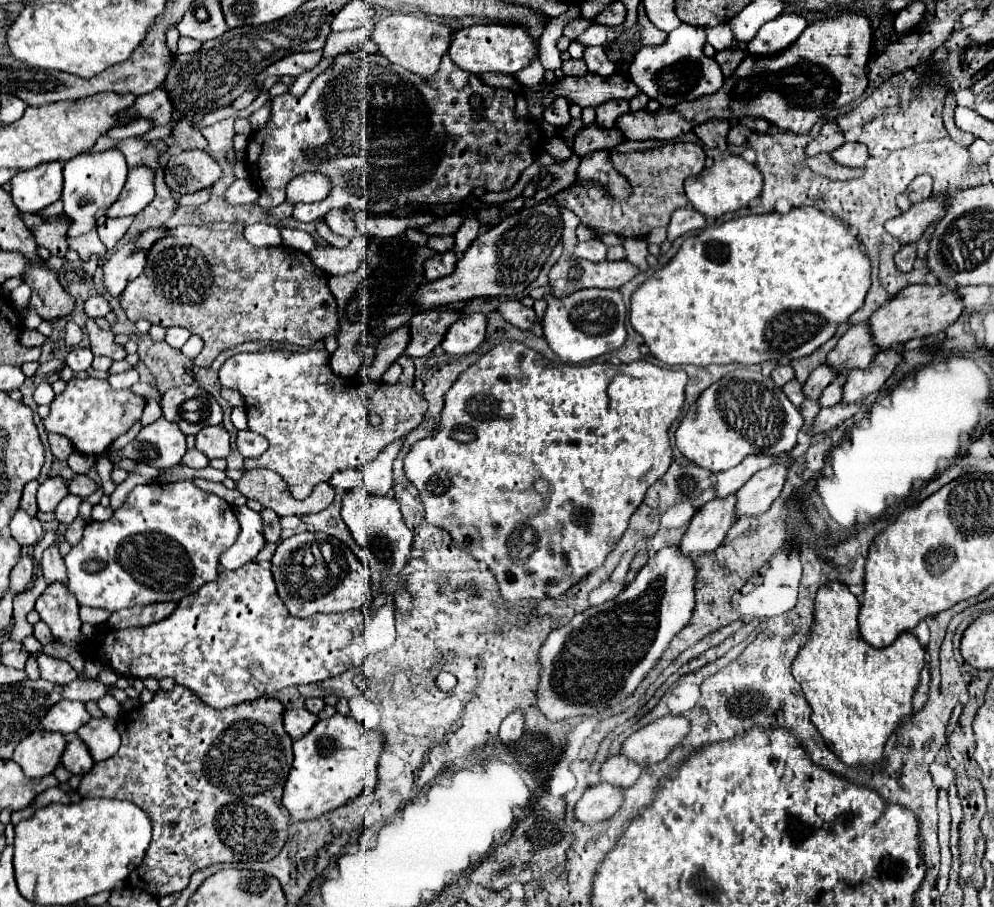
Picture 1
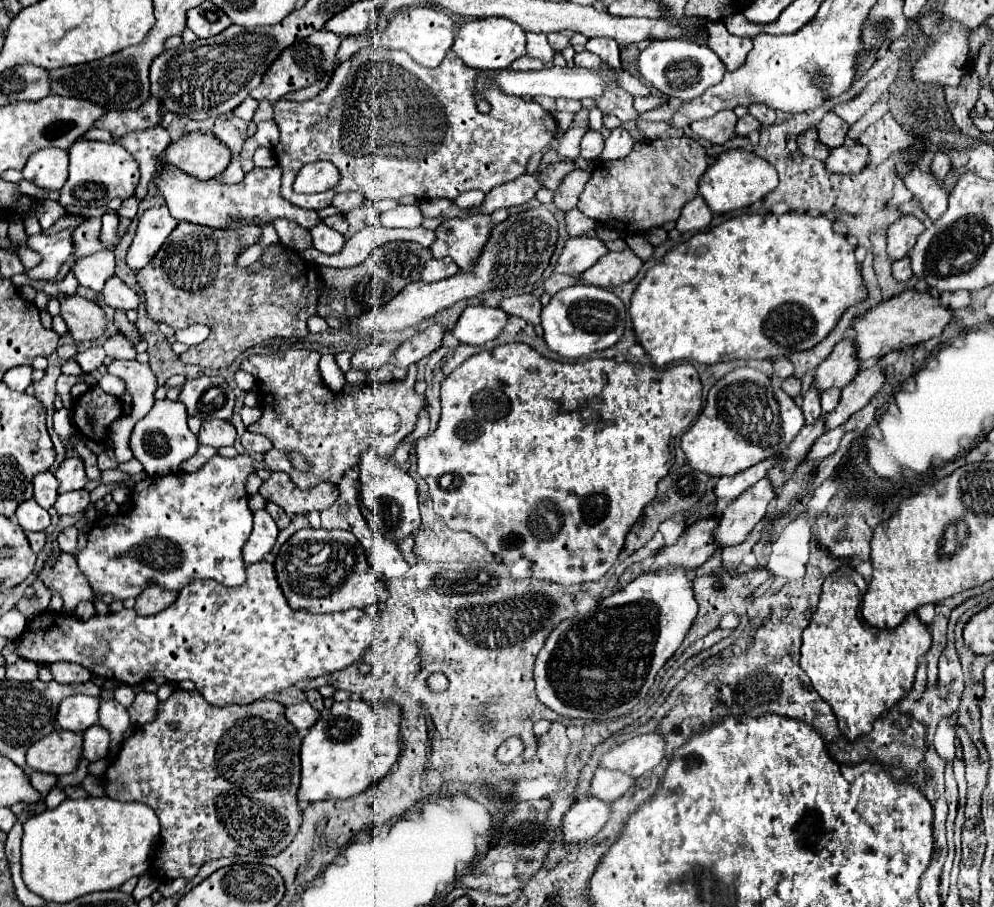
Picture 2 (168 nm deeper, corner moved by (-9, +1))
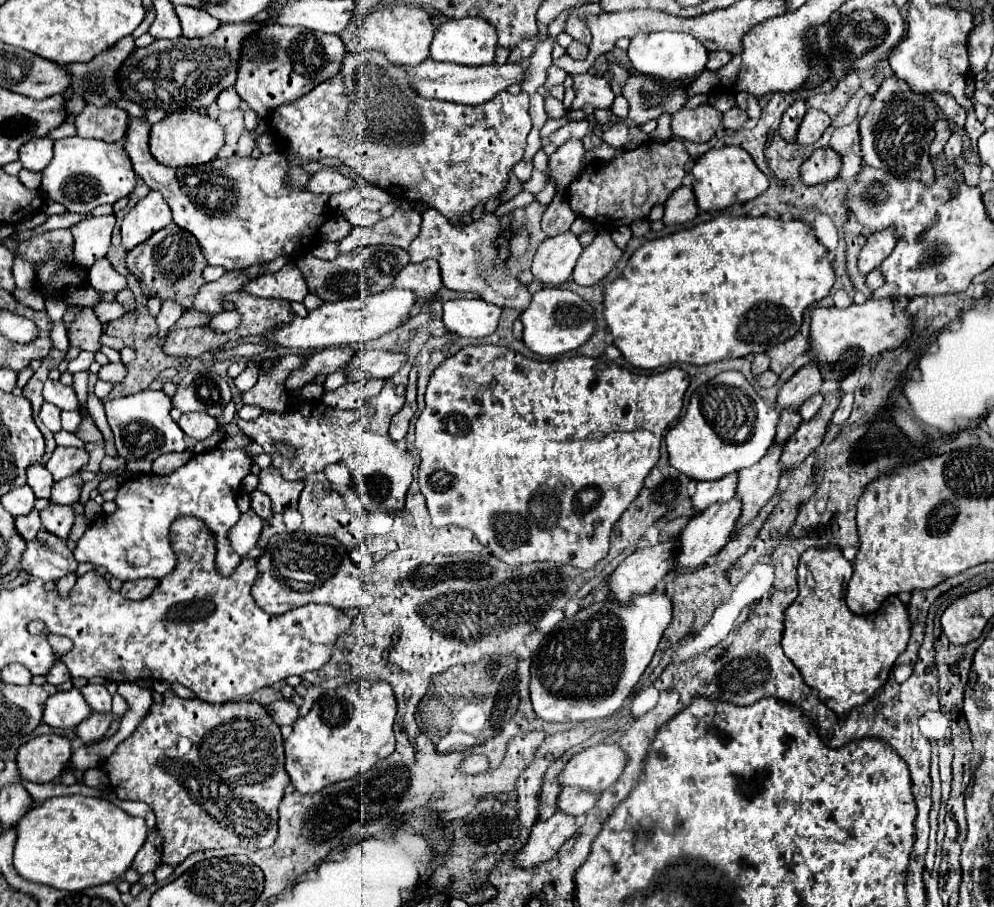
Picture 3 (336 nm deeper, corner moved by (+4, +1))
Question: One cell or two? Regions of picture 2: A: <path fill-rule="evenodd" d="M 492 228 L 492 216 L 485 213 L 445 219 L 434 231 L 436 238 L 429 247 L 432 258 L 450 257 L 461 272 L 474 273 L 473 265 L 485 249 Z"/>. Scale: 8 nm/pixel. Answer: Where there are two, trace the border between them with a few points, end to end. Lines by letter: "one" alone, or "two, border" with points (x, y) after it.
A: one

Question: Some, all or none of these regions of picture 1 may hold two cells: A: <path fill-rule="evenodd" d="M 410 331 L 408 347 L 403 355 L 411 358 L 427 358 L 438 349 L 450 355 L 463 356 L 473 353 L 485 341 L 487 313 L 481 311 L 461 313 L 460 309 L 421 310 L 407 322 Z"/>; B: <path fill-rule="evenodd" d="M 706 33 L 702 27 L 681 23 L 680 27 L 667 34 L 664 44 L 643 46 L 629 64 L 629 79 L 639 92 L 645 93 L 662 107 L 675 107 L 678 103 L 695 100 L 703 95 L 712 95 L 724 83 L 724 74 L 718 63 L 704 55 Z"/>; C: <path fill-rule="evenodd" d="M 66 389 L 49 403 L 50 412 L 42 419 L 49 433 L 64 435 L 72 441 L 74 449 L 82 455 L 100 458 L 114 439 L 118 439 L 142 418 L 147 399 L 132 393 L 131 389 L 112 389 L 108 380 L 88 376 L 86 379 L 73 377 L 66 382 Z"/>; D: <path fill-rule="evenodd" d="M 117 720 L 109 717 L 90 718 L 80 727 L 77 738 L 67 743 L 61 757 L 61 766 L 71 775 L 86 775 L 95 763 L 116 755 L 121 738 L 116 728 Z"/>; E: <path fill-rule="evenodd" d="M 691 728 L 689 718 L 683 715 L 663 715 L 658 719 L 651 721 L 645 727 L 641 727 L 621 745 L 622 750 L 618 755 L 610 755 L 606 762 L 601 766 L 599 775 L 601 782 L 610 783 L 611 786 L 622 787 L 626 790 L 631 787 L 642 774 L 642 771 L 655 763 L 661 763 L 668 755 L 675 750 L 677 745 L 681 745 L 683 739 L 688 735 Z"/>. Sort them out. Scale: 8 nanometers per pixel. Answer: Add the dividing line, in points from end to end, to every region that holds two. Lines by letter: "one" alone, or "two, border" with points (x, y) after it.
A: two, border (461, 313), (443, 335), (440, 348)
B: one
C: one
D: two, border (77, 738), (86, 747), (94, 763)
E: two, border (620, 754), (631, 758), (645, 767)

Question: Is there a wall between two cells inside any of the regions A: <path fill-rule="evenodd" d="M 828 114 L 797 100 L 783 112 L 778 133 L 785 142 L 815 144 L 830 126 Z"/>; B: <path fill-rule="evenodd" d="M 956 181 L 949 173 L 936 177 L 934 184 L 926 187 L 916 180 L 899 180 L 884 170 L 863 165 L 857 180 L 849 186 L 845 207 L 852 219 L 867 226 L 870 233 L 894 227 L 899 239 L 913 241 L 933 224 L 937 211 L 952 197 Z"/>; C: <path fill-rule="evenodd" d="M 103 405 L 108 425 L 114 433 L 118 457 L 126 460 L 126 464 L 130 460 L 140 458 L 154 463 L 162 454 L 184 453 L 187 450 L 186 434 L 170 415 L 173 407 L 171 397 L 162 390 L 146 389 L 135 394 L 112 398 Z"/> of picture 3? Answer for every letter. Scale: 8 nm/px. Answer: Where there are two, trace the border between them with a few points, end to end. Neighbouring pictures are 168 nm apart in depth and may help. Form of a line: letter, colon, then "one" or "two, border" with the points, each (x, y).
A: two, border (808, 106), (797, 128), (797, 142)
B: one
C: one

